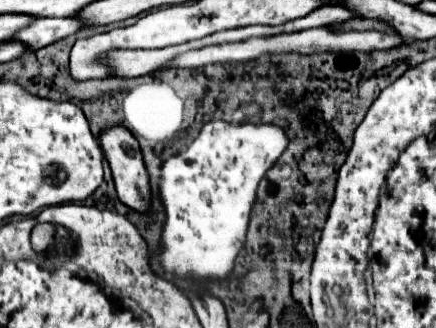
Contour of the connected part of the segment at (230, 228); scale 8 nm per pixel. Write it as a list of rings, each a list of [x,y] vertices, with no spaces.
[[[209,120],[183,152],[163,160],[159,176],[159,200],[165,208],[165,222],[161,228],[165,230],[165,250],[161,250],[159,240],[159,254],[163,262],[167,262],[165,274],[173,274],[175,278],[191,276],[197,282],[209,282],[211,278],[225,280],[231,276],[235,258],[245,244],[249,212],[257,200],[259,182],[275,166],[287,146],[289,138],[285,138],[285,130],[281,130],[277,124],[231,124],[225,120]]]

